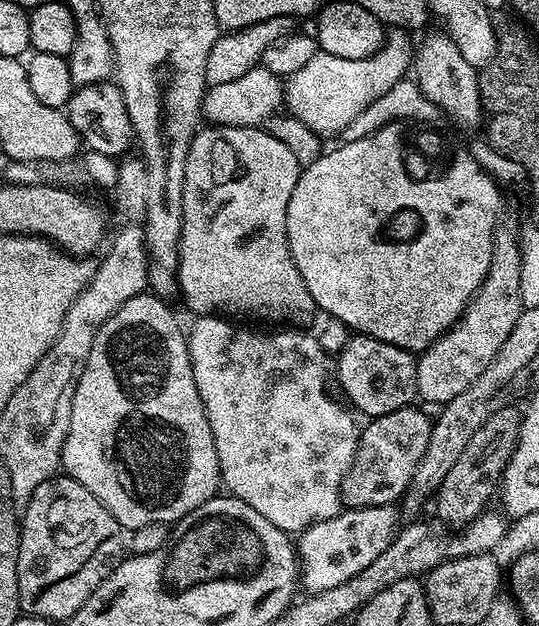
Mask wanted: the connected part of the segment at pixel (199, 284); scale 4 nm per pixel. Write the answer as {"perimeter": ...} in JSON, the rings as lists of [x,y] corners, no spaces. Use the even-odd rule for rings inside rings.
{"perimeter":[[[214,124],[204,126],[197,131],[192,139],[192,145],[186,158],[186,174],[182,186],[182,234],[180,235],[180,261],[178,262],[178,292],[184,295],[184,304],[196,316],[221,315],[225,318],[240,318],[236,316],[257,316],[260,320],[284,320],[288,326],[304,326],[312,315],[317,315],[318,309],[310,290],[306,290],[306,282],[302,282],[302,274],[298,274],[298,266],[294,266],[294,258],[290,254],[288,235],[286,234],[286,210],[290,206],[290,194],[294,194],[294,186],[298,186],[298,178],[302,165],[294,158],[278,138],[274,138],[263,127],[243,128],[242,126],[222,126]]]}

